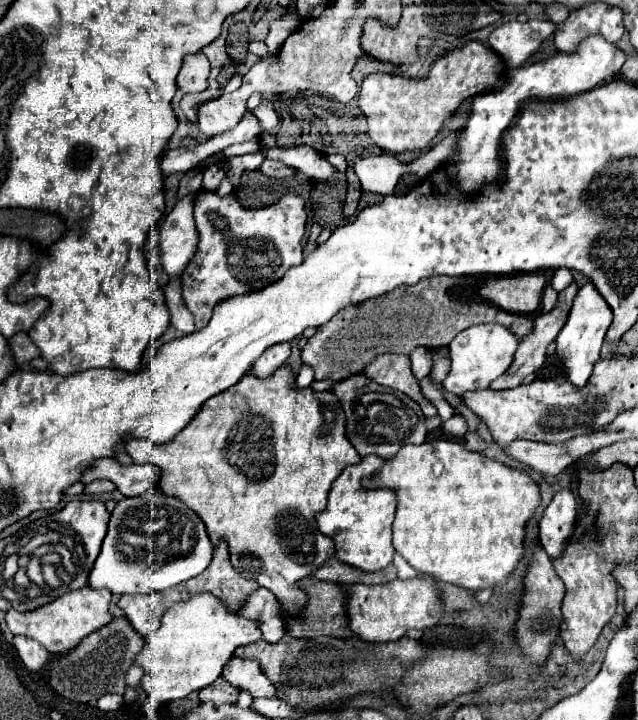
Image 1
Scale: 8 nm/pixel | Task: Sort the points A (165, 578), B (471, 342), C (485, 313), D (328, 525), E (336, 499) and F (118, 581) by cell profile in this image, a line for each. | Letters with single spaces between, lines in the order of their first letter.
A F
B
C
D E

